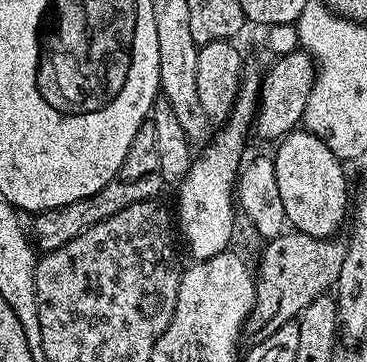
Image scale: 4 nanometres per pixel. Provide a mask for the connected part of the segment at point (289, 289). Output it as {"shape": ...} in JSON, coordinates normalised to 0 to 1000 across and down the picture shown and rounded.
{"shape":[[[804,633],[728,663],[717,674],[719,699],[708,710],[708,740],[695,740],[698,829],[687,862],[665,892],[662,923],[678,939],[706,942],[736,931],[747,909],[798,890],[856,831],[856,820],[891,815],[932,754],[932,721],[943,710],[943,680],[924,657],[869,660]]]}

